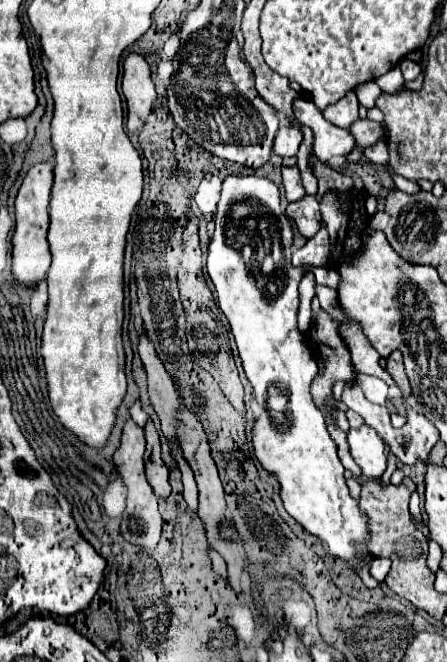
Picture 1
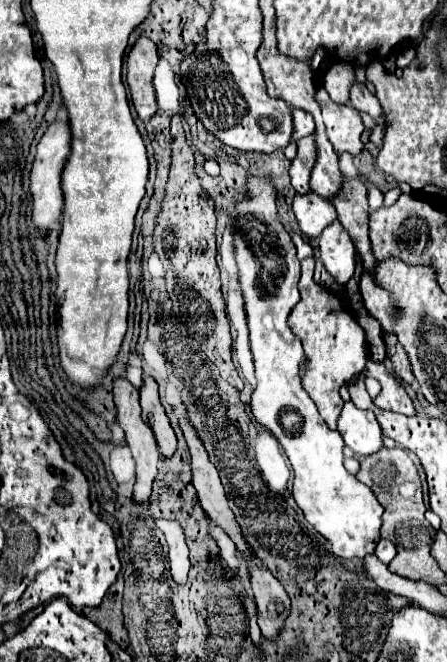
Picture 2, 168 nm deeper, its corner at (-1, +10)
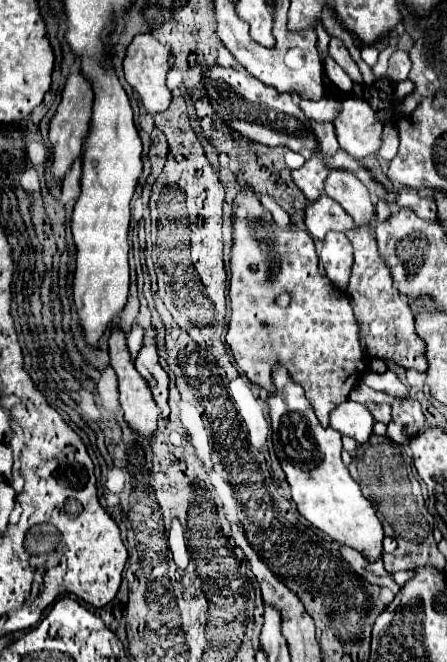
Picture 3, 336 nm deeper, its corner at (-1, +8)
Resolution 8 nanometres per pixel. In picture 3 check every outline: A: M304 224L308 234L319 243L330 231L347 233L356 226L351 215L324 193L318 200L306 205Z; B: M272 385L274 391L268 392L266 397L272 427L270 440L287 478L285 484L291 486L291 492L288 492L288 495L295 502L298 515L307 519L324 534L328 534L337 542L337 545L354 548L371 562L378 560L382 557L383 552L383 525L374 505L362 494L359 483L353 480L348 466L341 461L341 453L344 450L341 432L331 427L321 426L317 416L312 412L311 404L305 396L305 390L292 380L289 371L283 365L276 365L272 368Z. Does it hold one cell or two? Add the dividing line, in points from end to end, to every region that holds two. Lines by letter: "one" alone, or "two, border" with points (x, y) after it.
A: one
B: one

